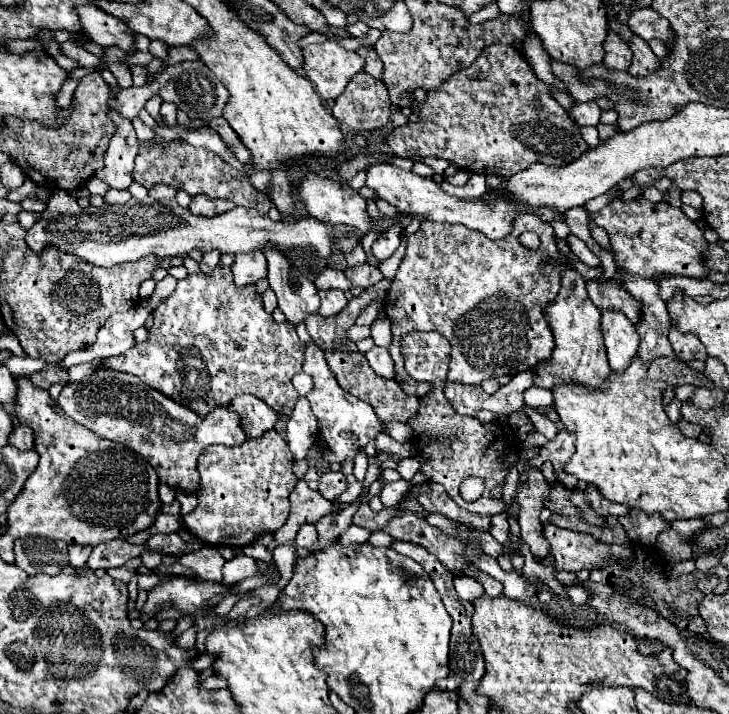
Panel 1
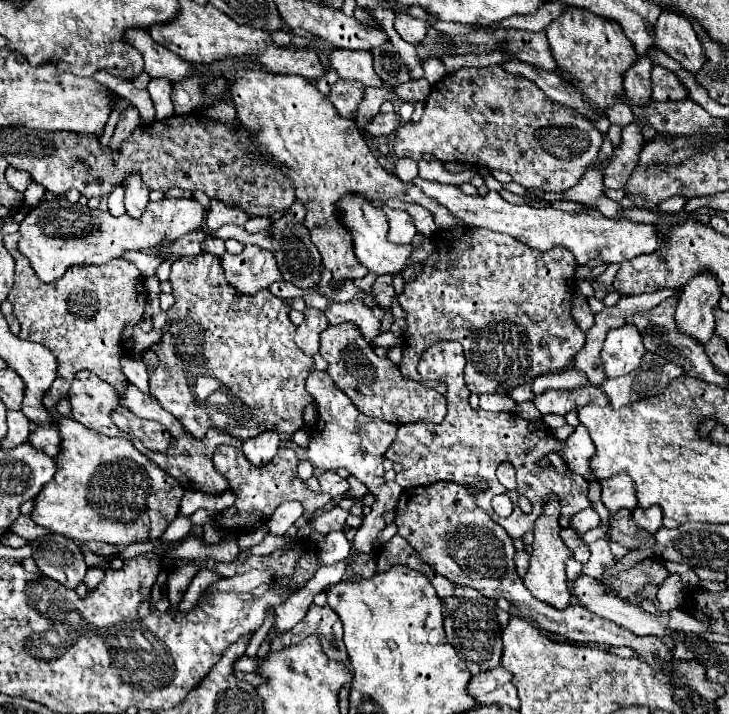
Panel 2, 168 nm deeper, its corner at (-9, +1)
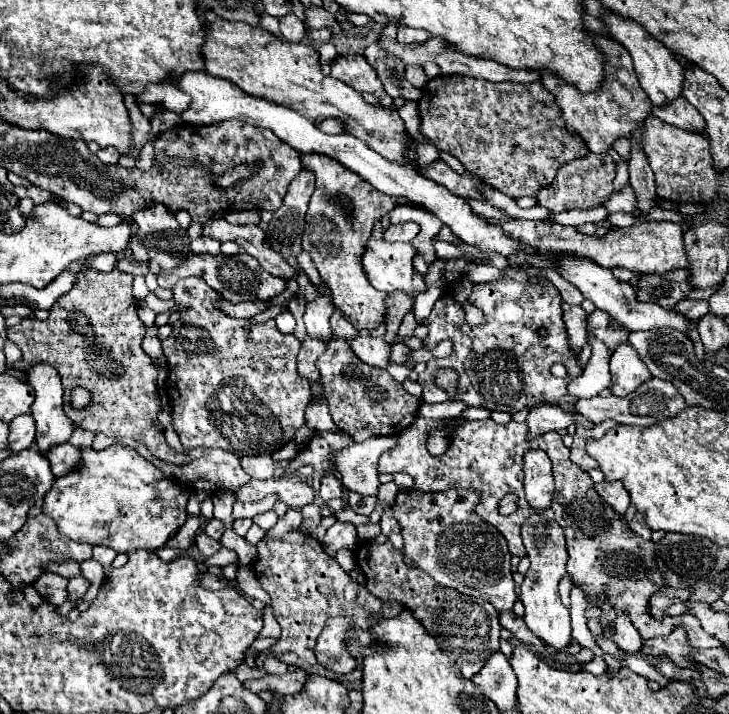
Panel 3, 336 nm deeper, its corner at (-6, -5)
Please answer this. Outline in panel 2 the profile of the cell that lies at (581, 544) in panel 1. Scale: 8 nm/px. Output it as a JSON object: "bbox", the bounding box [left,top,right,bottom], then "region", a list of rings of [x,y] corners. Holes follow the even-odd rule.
{"bbox":[612,559,670,603],"region":[[[644,559],[634,569],[620,573],[618,579],[612,581],[612,591],[616,591],[618,597],[622,597],[630,603],[638,603],[638,601],[646,599],[644,595],[640,595],[640,589],[644,589],[646,585],[660,587],[668,575],[670,573],[662,563]]]}

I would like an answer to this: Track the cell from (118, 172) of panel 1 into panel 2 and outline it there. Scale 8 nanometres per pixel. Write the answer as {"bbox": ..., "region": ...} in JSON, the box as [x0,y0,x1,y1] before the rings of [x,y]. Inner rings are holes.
{"bbox":[124,173,150,215],"region":[[[132,173],[126,179],[126,197],[124,197],[126,213],[128,215],[142,215],[142,211],[148,205],[148,193],[150,193],[150,189],[144,185],[140,175]]]}

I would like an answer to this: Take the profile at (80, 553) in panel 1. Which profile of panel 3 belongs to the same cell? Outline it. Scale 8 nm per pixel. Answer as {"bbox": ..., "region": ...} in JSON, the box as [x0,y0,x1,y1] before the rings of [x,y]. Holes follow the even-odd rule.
{"bbox":[93,547,117,565],"region":[[[93,547],[93,559],[99,561],[101,565],[111,565],[113,559],[117,557],[117,553],[113,549],[107,549],[107,547]]]}

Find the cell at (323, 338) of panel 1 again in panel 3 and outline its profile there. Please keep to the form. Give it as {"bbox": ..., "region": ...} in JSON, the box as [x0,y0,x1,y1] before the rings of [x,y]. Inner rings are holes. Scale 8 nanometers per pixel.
{"bbox":[315,337,421,443],"region":[[[333,337],[315,365],[321,373],[321,385],[335,425],[349,433],[357,443],[377,435],[399,435],[417,419],[421,399],[409,395],[399,381],[393,381],[387,369],[359,361],[345,339]]]}

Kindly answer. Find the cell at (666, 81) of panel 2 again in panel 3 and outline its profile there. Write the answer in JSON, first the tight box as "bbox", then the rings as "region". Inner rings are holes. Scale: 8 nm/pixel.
{"bbox":[651,97,705,131],"region":[[[675,97],[667,105],[659,105],[659,107],[653,105],[651,115],[655,115],[657,119],[661,119],[669,125],[685,129],[685,131],[703,131],[705,129],[705,121],[703,121],[701,113],[685,97]]]}

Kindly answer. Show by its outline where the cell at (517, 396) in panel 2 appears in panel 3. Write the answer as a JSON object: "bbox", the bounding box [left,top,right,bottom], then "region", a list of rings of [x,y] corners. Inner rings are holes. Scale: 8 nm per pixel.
{"bbox":[575,377,685,427],"region":[[[651,377],[647,381],[643,381],[633,393],[629,393],[627,397],[591,397],[591,399],[579,399],[575,403],[575,411],[583,413],[585,417],[589,417],[593,423],[603,423],[607,419],[617,421],[617,423],[627,423],[627,425],[639,425],[639,427],[649,427],[653,423],[659,423],[665,417],[673,417],[673,413],[679,413],[685,407],[683,397],[679,395],[679,391],[675,389],[675,385],[671,385],[671,381],[663,381],[657,377]]]}

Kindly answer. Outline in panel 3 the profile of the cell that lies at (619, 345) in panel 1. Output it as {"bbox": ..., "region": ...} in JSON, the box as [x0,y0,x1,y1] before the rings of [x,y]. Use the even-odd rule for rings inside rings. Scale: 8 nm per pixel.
{"bbox":[611,343,651,397],"region":[[[621,343],[611,355],[611,393],[625,397],[627,393],[635,391],[647,377],[651,377],[651,373],[635,353],[635,347]]]}

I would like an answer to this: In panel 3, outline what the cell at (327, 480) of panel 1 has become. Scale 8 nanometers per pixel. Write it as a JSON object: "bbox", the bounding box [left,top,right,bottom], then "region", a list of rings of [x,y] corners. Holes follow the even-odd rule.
{"bbox":[319,475,343,501],"region":[[[325,475],[321,479],[321,487],[319,487],[319,497],[323,501],[331,501],[331,499],[339,499],[343,495],[343,483],[339,477],[335,475]]]}

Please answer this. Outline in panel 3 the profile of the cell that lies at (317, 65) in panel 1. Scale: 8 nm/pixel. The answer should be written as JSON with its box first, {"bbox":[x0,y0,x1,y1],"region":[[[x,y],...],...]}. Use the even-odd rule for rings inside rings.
{"bbox":[331,55,393,107],"region":[[[339,55],[331,65],[331,77],[347,83],[359,93],[373,93],[383,107],[393,107],[393,97],[385,93],[379,77],[363,55]]]}

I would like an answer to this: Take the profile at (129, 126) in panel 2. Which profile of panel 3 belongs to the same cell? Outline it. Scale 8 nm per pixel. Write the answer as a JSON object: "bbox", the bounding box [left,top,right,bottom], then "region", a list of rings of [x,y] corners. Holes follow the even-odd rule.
{"bbox":[97,147,121,165],"region":[[[107,147],[107,149],[101,149],[101,151],[97,153],[97,157],[99,157],[103,163],[107,163],[107,165],[115,165],[115,163],[119,161],[121,153],[119,153],[117,149],[113,149],[113,147]]]}

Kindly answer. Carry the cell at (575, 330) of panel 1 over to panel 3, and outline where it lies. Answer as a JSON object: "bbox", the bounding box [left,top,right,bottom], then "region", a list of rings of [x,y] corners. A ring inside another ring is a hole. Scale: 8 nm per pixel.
{"bbox":[527,405,593,437],"region":[[[539,405],[533,407],[527,415],[527,427],[529,427],[529,437],[537,437],[541,433],[547,431],[559,431],[559,429],[567,429],[569,425],[583,425],[583,427],[591,427],[593,423],[579,415],[577,411],[563,411],[555,405]]]}

